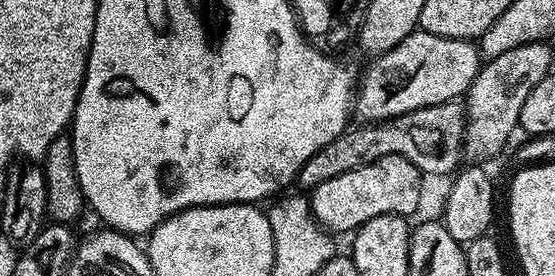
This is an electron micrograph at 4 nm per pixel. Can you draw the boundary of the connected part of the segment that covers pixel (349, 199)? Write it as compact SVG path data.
M384 156L379 158L379 162L359 166L359 170L347 170L347 174L339 178L327 178L327 182L312 188L308 197L309 209L313 211L314 218L322 228L333 234L338 234L337 232L349 234L371 222L371 218L379 218L379 214L412 217L412 212L421 204L421 180L423 181L423 173L407 158Z

